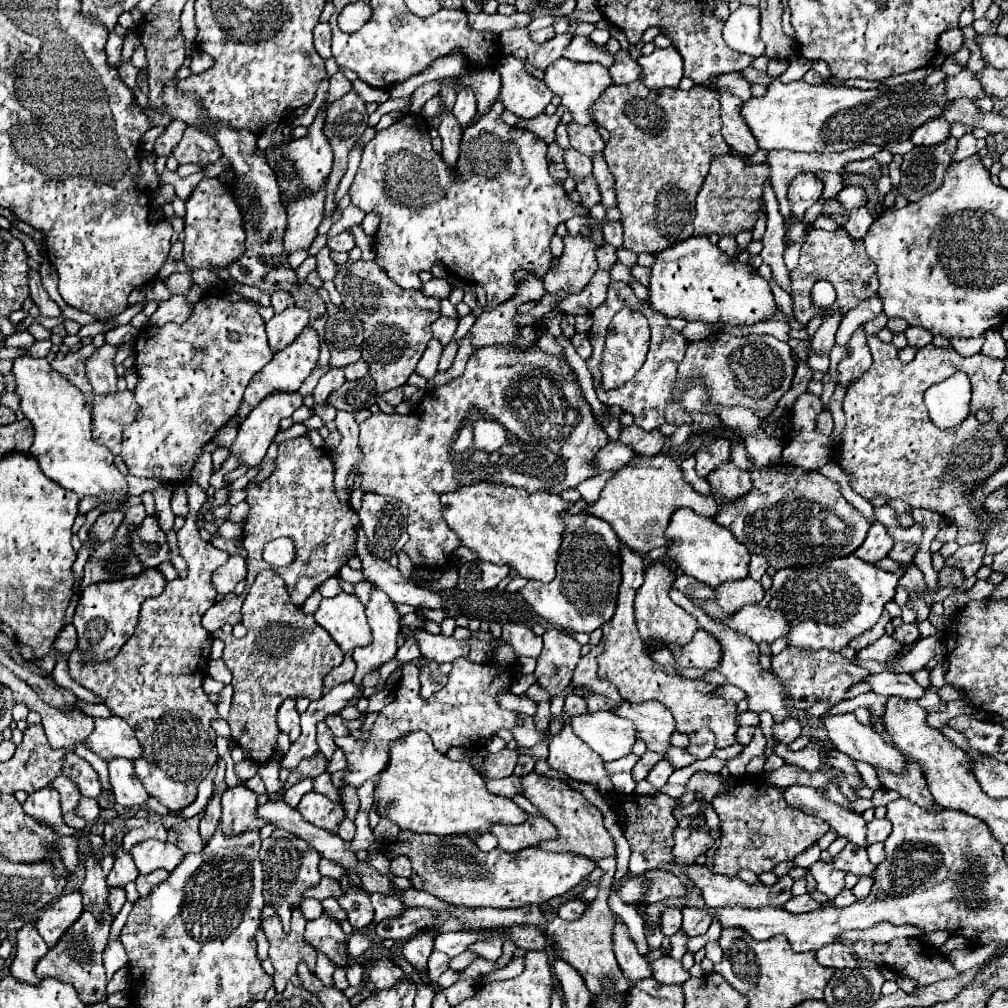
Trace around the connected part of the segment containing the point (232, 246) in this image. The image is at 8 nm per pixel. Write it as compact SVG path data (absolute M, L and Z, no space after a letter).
M217 178L201 180L193 194L185 202L185 250L183 258L189 268L225 268L231 264L239 254L243 254L245 244L245 230L241 210L233 198L233 192L223 186Z

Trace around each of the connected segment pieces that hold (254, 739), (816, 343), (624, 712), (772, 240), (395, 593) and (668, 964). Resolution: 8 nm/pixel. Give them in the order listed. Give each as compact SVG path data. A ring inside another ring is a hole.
M263 570L257 574L253 586L249 588L249 594L243 602L243 618L241 624L247 628L245 638L223 638L225 650L223 650L223 662L233 674L233 704L231 712L227 716L227 722L231 726L231 738L243 748L245 756L255 760L255 762L267 762L275 750L277 742L277 722L275 714L277 708L281 706L283 700L287 698L309 698L309 700L319 700L321 698L321 688L323 688L323 678L325 674L339 666L343 660L343 650L335 644L331 634L323 630L311 614L305 614L301 606L295 606L289 600L289 594L285 590L285 582L281 580L279 574L273 570Z
M833 314L833 316L822 318L823 327L819 328L817 334L809 340L809 354L813 354L813 352L829 354L831 352L831 348L835 346L835 332L839 328L841 319L841 314Z
M621 700L611 712L631 720L635 724L637 738L643 740L649 750L665 754L665 750L669 746L669 736L671 736L671 732L675 732L675 722L673 722L671 712L667 710L667 706L663 706L657 700L653 700L653 702L647 700L647 702L639 702L639 704Z
M767 184L767 190L763 192L767 194L767 232L763 236L763 250L761 250L761 258L765 264L771 266L773 270L773 278L777 280L777 284L789 292L793 296L793 288L791 288L791 278L789 278L789 270L783 264L783 252L785 252L785 228L783 228L783 216L777 210L777 198L775 192L771 188L771 184Z
M363 526L355 528L357 538L355 538L355 554L361 560L363 568L361 572L365 574L367 580L371 580L377 588L381 588L395 604L409 604L409 606L423 606L423 608L441 608L441 596L437 592L429 592L405 576L396 567L391 566L387 560L377 558L369 548L367 548L367 534Z
M663 956L655 962L651 962L653 978L663 984L683 984L689 978L689 972L683 970L681 962L673 960L671 956Z

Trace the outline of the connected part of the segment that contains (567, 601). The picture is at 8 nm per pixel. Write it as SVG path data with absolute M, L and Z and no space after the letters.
M563 512L561 520L565 530L559 548L557 576L549 584L529 580L519 594L541 618L553 626L591 634L601 624L609 622L615 612L617 590L621 584L621 540L605 520L587 512Z

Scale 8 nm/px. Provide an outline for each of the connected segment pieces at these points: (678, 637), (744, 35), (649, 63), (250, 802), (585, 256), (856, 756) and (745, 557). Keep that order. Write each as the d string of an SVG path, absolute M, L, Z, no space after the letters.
M653 564L653 566L647 568L645 582L637 590L637 596L635 596L635 618L637 618L639 634L641 634L641 638L647 644L661 644L661 646L675 644L675 646L685 646L685 644L691 642L691 638L699 630L697 620L691 614L687 614L681 606L677 606L669 598L667 592L669 592L673 580L675 580L675 576L673 576L671 568L667 568L663 564Z
M741 4L723 26L723 40L729 48L751 56L761 56L765 46L759 38L759 8Z
M675 46L655 50L649 56L637 58L641 70L641 82L647 88L675 88L683 78L683 58Z
M239 780L237 786L233 788L227 788L223 792L223 798L221 798L221 806L223 806L223 816L221 816L221 828L225 834L239 834L241 830L255 830L255 828L261 828L263 824L263 818L259 818L255 814L255 806L257 806L257 794L253 790L249 790L245 786L245 780Z
M591 236L563 237L564 249L559 268L543 276L545 290L555 294L559 290L579 292L597 272L597 250L599 246Z
M853 712L821 716L831 742L843 754L853 760L863 760L871 766L879 766L885 770L903 770L907 758L887 742L873 726L861 724Z
M679 508L669 520L665 538L667 560L711 588L719 586L725 580L739 580L747 576L747 564L751 558L747 546L743 546L743 542L739 542L729 528L719 526L713 518L699 516L691 508Z

